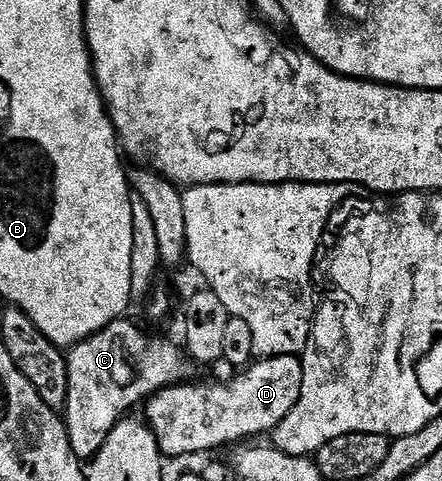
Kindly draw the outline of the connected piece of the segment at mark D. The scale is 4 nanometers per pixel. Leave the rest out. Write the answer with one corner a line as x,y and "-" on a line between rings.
299,355
260,359
233,375
236,376
229,383
185,381
163,387
147,400
146,422
158,441
161,455
200,455
227,443
255,440
255,435
267,436
302,397
304,365

